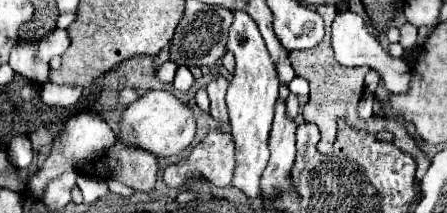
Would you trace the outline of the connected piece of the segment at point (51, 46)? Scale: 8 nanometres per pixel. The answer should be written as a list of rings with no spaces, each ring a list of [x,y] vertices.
[[[52,30],[38,44],[40,44],[40,58],[44,62],[50,62],[50,58],[54,54],[64,54],[66,52],[66,48],[70,46],[70,38],[68,38],[66,30]]]

